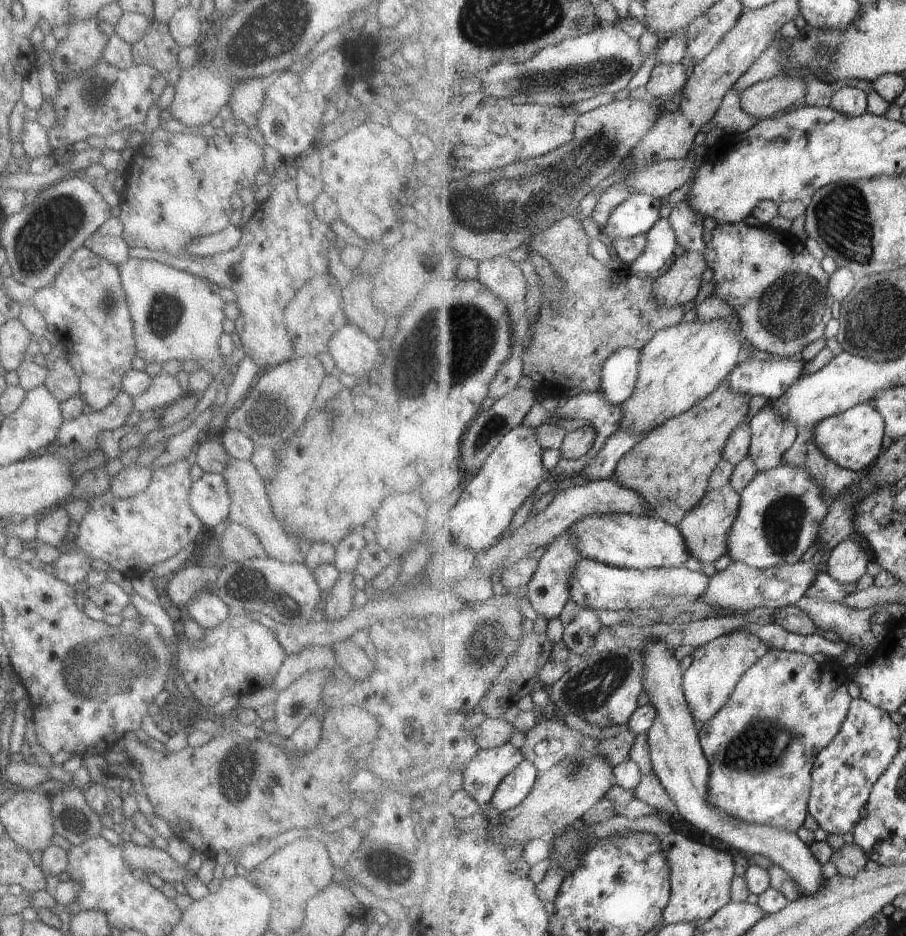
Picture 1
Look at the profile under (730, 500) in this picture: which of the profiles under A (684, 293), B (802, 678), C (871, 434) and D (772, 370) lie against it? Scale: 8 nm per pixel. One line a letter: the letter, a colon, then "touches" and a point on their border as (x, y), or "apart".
A: apart
B: apart
C: apart
D: apart

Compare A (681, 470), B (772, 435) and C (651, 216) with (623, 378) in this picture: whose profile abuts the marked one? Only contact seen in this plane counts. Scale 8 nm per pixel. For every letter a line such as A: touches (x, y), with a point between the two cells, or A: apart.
A: apart
B: apart
C: apart

